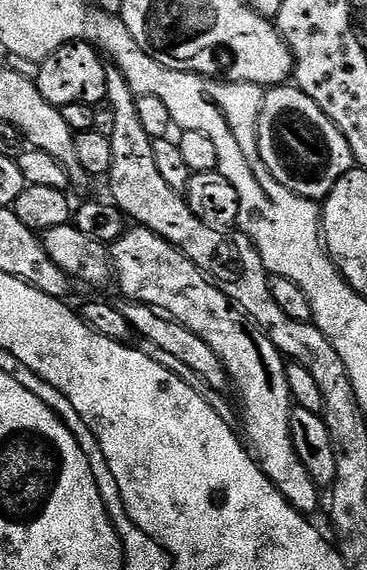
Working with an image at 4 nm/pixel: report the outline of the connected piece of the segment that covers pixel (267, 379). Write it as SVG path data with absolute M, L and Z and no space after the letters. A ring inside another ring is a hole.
M139 226L129 227L112 243L110 251L114 284L115 287L120 287L125 301L148 304L156 311L163 312L165 316L186 326L186 330L194 330L194 334L198 334L198 338L202 338L202 342L206 342L206 346L210 346L210 350L214 350L214 354L222 358L222 366L228 372L231 387L234 392L236 388L237 394L240 395L238 416L242 424L244 420L242 436L250 445L251 451L255 453L255 463L259 464L270 483L291 502L293 508L305 514L312 514L312 511L320 504L321 489L310 478L306 466L302 466L292 445L290 414L294 401L290 394L290 386L286 382L285 357L281 356L274 342L270 342L270 338L266 338L264 332L253 331L246 323L240 309L235 307L232 301L226 298L226 294L222 294L222 290L218 290L204 273L198 271L194 262L190 262L190 258L183 256L170 242L166 242L150 229Z

